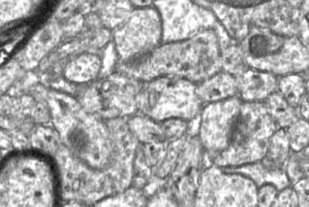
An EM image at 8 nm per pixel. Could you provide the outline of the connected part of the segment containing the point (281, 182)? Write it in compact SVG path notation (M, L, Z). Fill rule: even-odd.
M263 161L248 163L241 166L221 167L225 173L242 174L252 179L258 187L272 184L278 191L292 186L292 183L282 167L270 166Z

